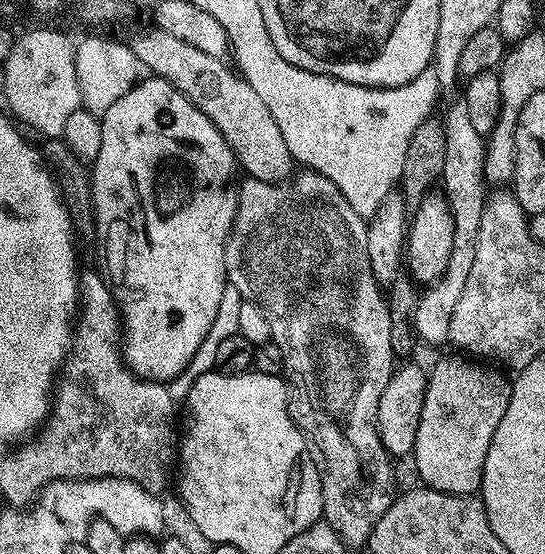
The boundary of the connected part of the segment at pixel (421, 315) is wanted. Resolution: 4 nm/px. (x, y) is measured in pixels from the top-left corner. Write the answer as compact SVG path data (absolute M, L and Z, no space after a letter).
M457 103L443 116L443 171L439 182L445 194L451 219L454 223L454 239L451 247L451 259L447 259L447 271L438 281L433 282L418 296L415 307L414 331L416 336L429 345L446 344L451 331L451 314L459 303L459 295L463 295L463 287L467 284L471 267L475 260L475 239L479 239L479 223L483 219L483 211L487 202L485 195L485 137L475 131L471 118L467 116L467 107Z

